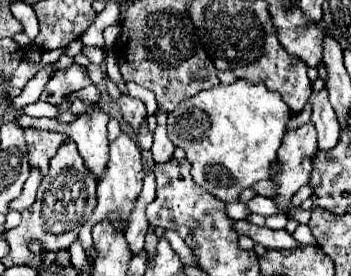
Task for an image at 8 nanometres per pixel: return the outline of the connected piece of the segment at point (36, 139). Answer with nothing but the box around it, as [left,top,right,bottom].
[24,127,67,175]

